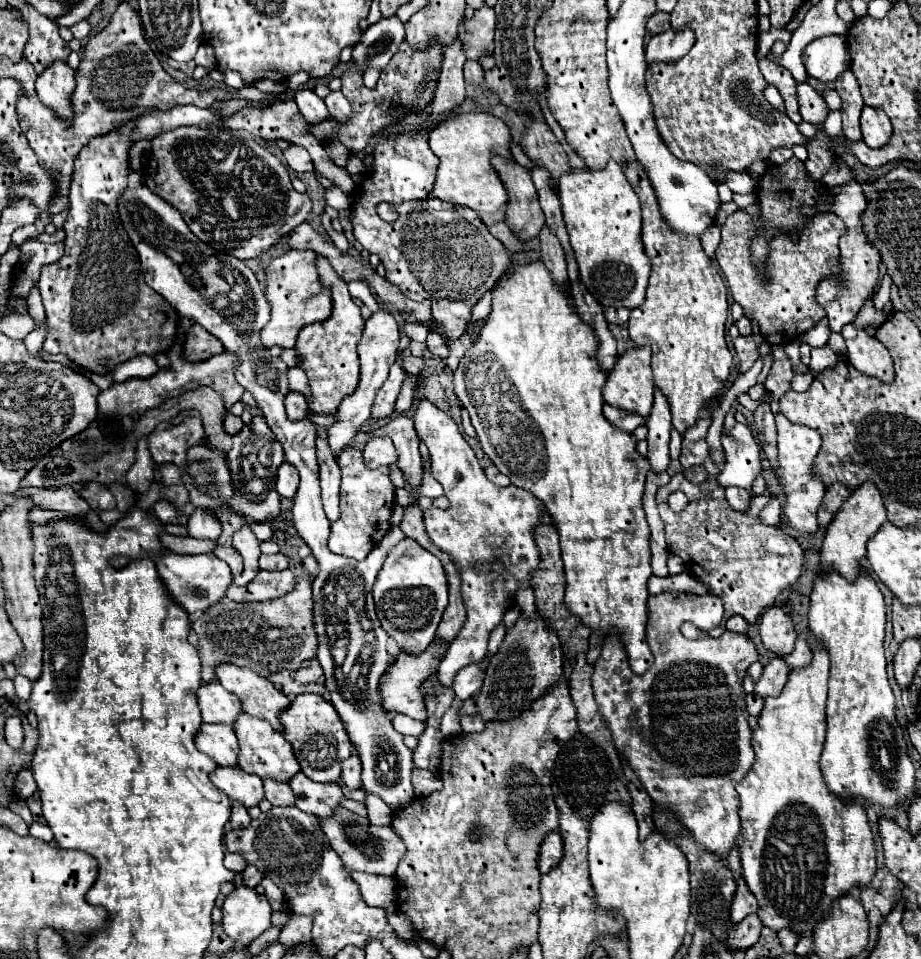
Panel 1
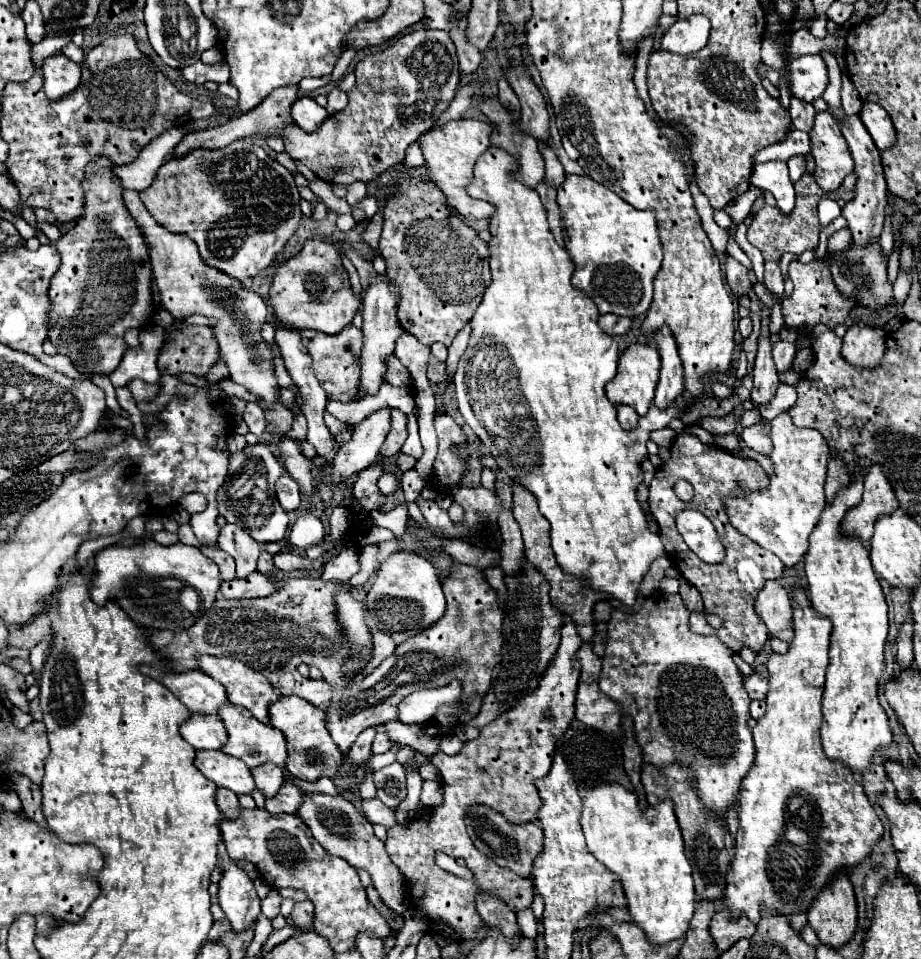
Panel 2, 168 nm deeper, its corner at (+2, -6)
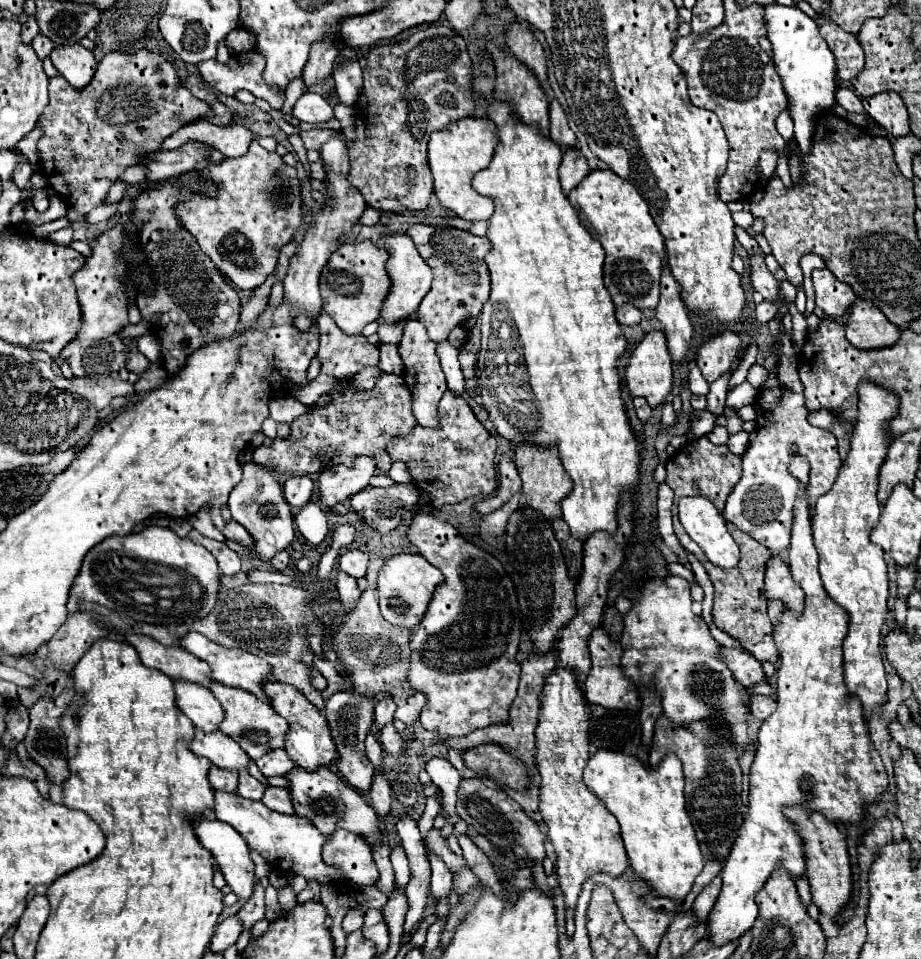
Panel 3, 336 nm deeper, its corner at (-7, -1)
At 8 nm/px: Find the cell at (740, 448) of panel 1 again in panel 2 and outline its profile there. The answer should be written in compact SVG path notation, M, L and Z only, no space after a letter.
M726 416L726 418L700 418L698 422L704 430L708 430L710 434L726 434L726 432L734 432L734 416Z

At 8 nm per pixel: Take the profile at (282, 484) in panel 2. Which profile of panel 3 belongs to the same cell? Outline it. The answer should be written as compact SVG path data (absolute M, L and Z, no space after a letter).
M291 475L283 485L285 499L293 507L305 507L307 501L311 499L311 491L313 491L313 481L307 475Z

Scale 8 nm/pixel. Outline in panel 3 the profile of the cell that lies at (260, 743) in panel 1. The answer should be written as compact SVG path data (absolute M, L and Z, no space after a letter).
M213 683L211 691L225 709L225 721L219 725L219 729L225 735L229 735L231 739L235 739L241 745L241 749L253 761L257 761L257 757L263 757L265 753L269 753L273 749L283 749L285 747L285 735L289 731L289 723L279 713L275 713L275 709L269 703L257 699L255 695L251 695L243 689L227 687L223 683Z

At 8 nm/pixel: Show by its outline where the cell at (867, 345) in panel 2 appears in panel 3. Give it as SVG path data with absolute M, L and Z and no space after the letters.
M857 299L847 313L847 339L857 349L881 349L899 341L901 327L893 325L871 301Z

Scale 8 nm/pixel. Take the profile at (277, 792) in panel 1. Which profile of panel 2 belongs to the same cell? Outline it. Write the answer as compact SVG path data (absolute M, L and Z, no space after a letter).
M266 762L262 766L256 766L250 770L252 778L256 782L256 788L266 796L272 798L272 794L276 794L280 790L280 786L284 784L284 768Z

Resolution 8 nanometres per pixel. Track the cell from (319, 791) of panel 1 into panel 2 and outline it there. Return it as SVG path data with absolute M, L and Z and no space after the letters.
M284 782L284 786L276 792L276 796L266 798L266 810L270 814L296 814L300 802L302 802L302 790L296 788L292 782Z

